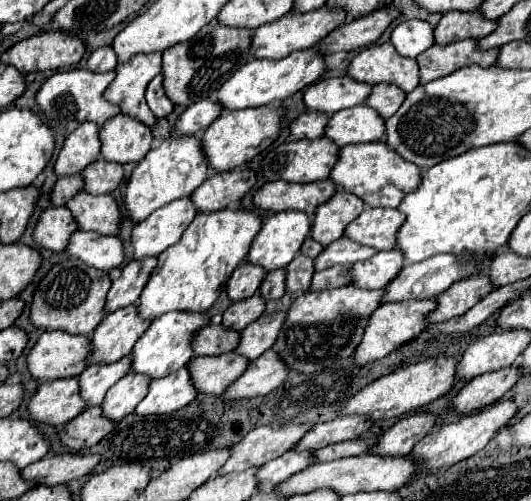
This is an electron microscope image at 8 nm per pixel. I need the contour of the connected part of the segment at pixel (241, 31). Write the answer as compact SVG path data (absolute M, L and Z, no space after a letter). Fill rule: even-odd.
M213 19L187 43L177 43L177 47L163 51L163 87L169 99L181 107L189 105L191 99L215 99L219 87L233 75L233 71L241 69L253 57L251 35L251 29L225 27Z

